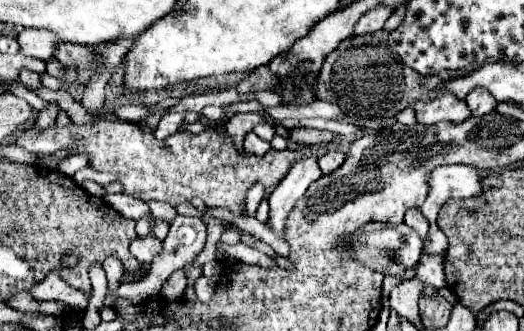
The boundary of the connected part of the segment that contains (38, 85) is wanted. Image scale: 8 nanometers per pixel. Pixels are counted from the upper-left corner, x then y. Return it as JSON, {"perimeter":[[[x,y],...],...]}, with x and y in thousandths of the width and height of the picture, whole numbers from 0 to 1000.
{"perimeter":[[[38,215],[38,251],[50,257],[57,275],[69,275],[69,269],[80,269],[80,245],[76,245],[76,227],[65,221],[65,215]]]}

